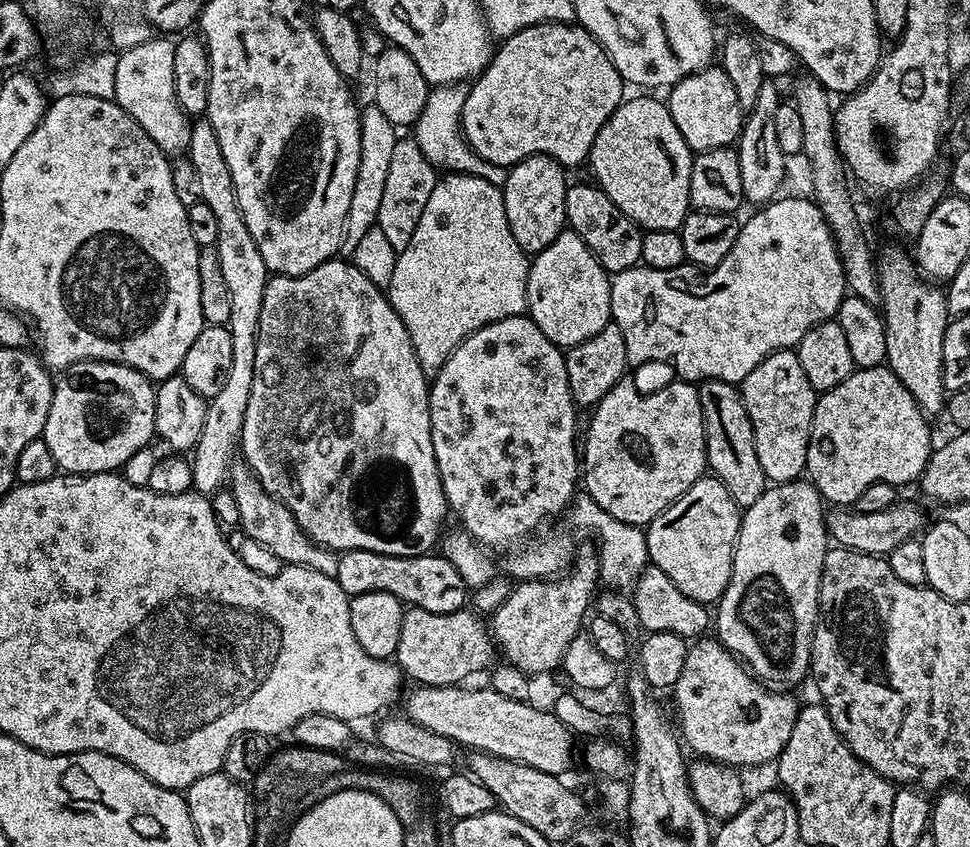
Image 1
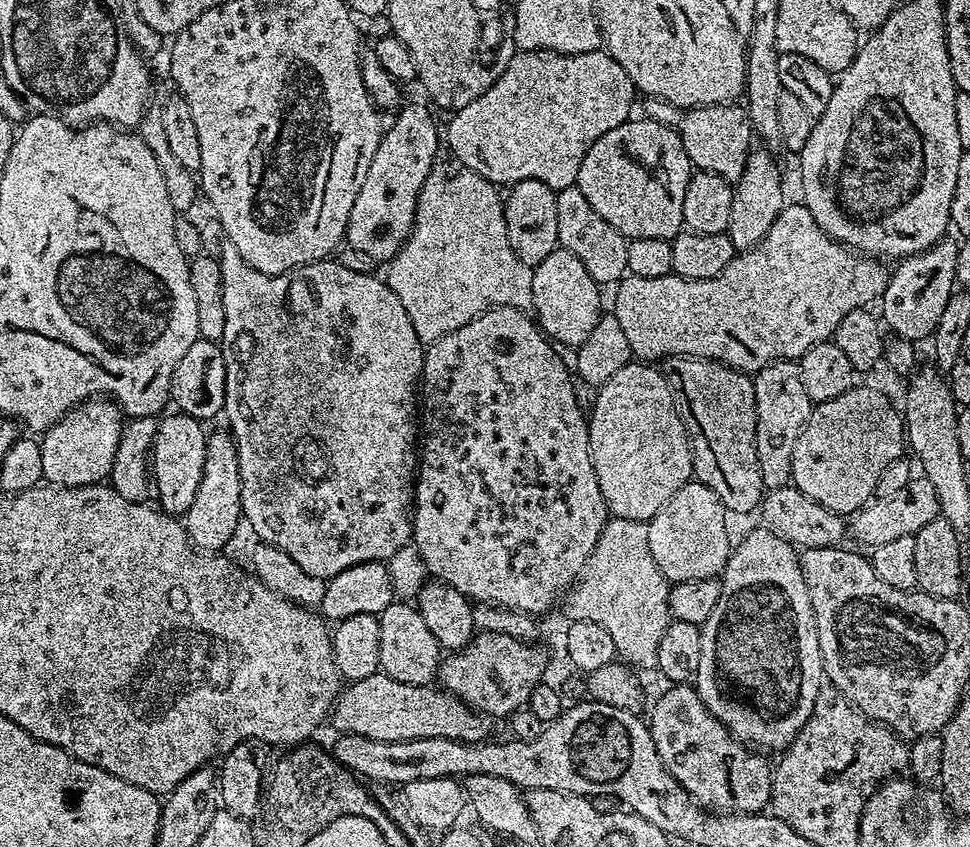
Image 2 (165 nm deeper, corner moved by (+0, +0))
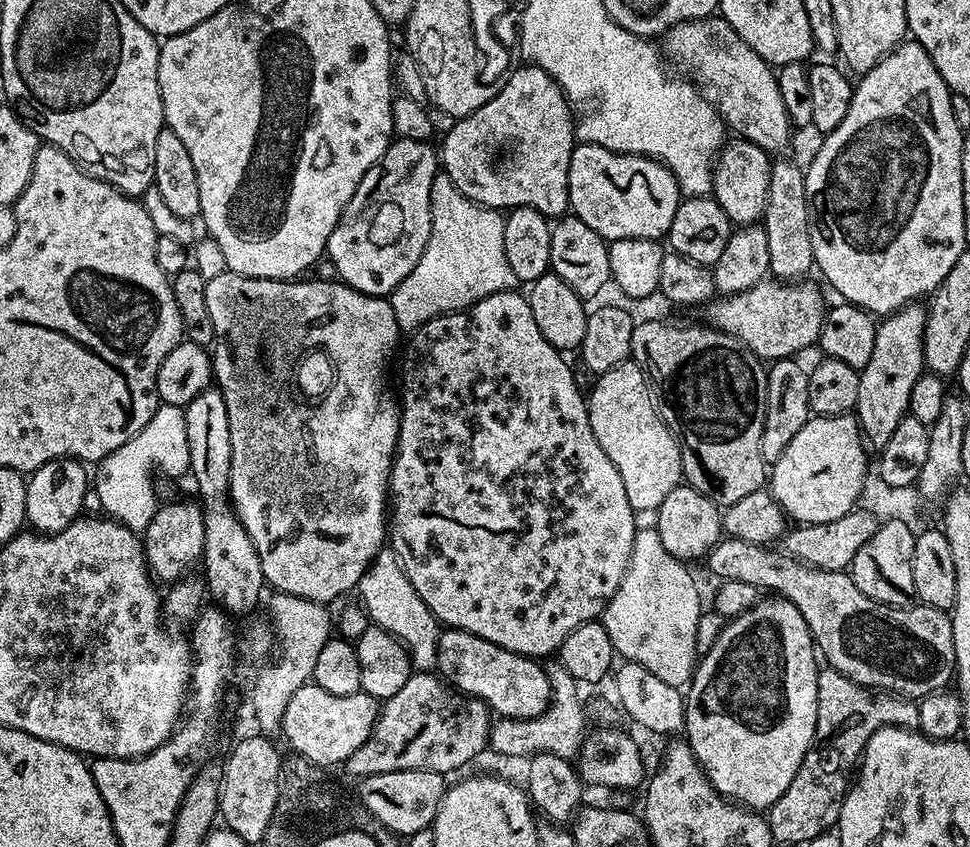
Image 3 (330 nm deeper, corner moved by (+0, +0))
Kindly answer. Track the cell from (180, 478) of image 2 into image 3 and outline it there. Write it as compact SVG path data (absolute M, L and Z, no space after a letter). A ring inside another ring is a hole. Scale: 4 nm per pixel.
M176 500L173 504L161 503L156 509L150 526L142 533L144 558L148 562L149 573L157 581L175 582L189 575L192 568L201 563L203 554L204 524L203 510L199 503L188 500Z

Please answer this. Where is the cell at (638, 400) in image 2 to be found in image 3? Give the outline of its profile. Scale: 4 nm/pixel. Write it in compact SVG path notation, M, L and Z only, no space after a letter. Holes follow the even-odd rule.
M629 358L595 377L592 393L587 393L590 430L598 438L598 446L606 450L606 458L614 462L614 470L626 486L626 498L637 514L655 513L666 502L670 490L681 487L684 467L680 443L660 417L653 389L645 369Z

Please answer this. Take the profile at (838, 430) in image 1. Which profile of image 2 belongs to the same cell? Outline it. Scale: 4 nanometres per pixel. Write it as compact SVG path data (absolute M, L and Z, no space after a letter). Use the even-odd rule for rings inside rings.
M853 386L838 398L816 404L794 446L794 487L806 498L814 498L814 502L841 514L855 514L869 503L882 470L906 452L904 417L888 400L889 393Z

